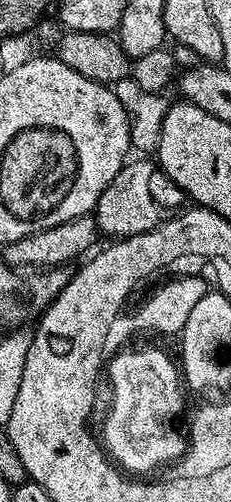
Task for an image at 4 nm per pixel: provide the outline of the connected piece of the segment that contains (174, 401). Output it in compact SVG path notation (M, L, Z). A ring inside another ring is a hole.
M128 350L108 362L106 373L112 388L112 406L104 424L102 442L115 463L132 472L148 472L178 460L185 451L186 438L178 430L178 418L184 408L182 378L177 365L160 350Z

